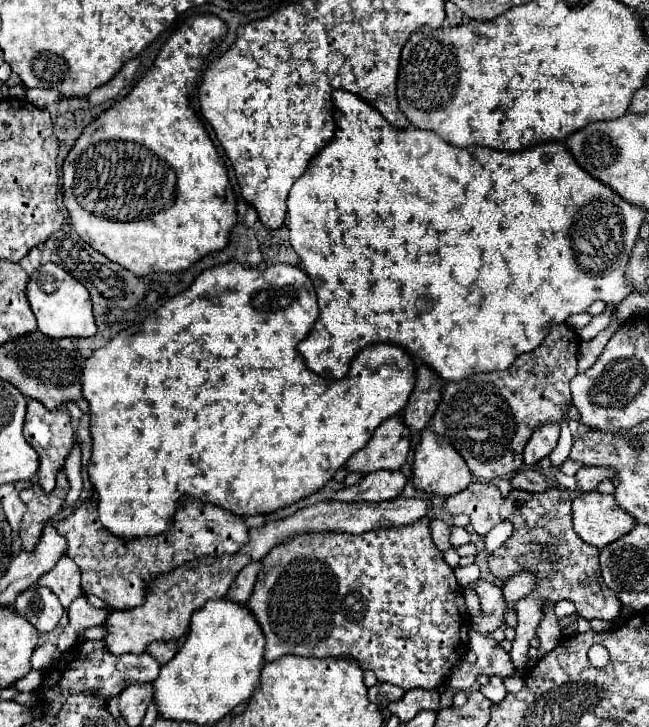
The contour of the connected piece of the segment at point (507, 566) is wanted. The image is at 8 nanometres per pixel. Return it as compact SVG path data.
M483 482L469 484L467 490L447 498L445 502L445 510L449 514L469 514L471 526L477 534L487 534L499 522L513 524L513 534L499 550L489 556L489 570L495 578L507 582L519 572L531 572L537 576L533 592L515 602L519 624L509 656L515 664L515 670L519 672L527 666L529 642L535 638L537 626L543 618L543 604L553 604L553 594L567 594L567 600L577 606L579 616L587 620L615 620L621 610L615 592L611 592L599 576L599 550L575 536L571 524L571 502L571 494L561 488L551 488L541 494L511 490L509 496L503 498L493 484Z

